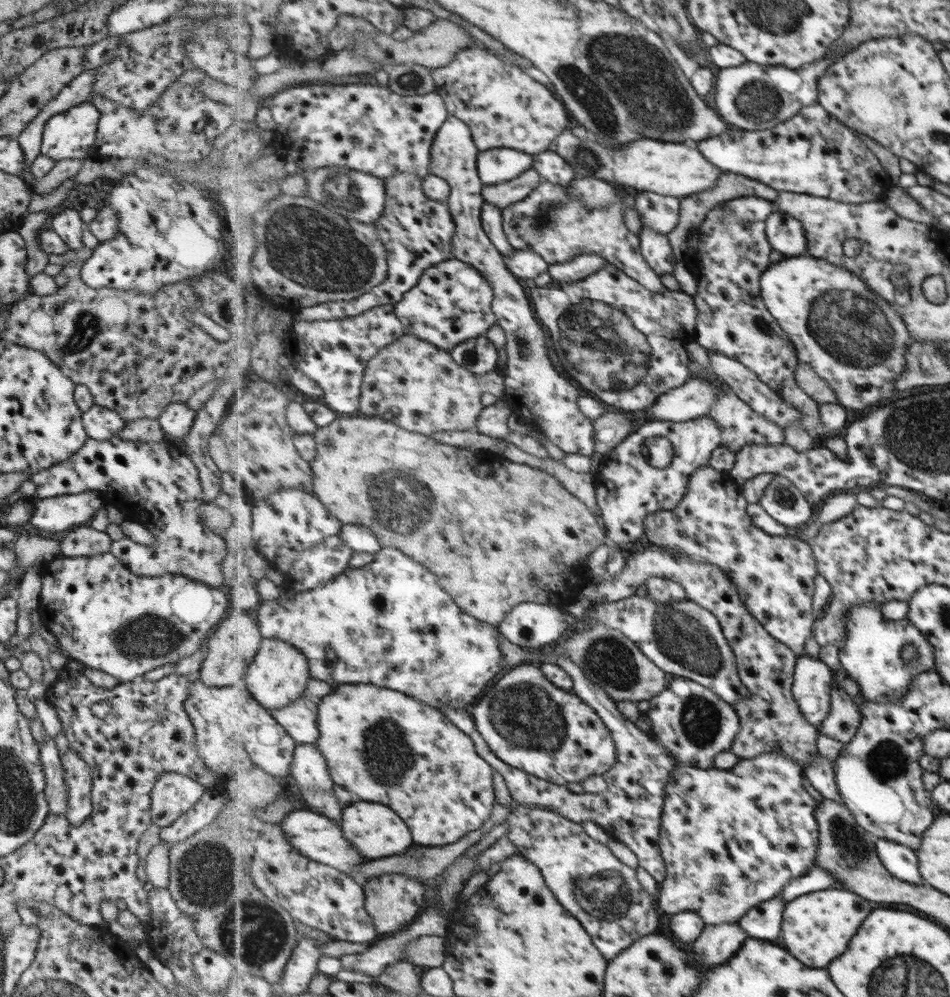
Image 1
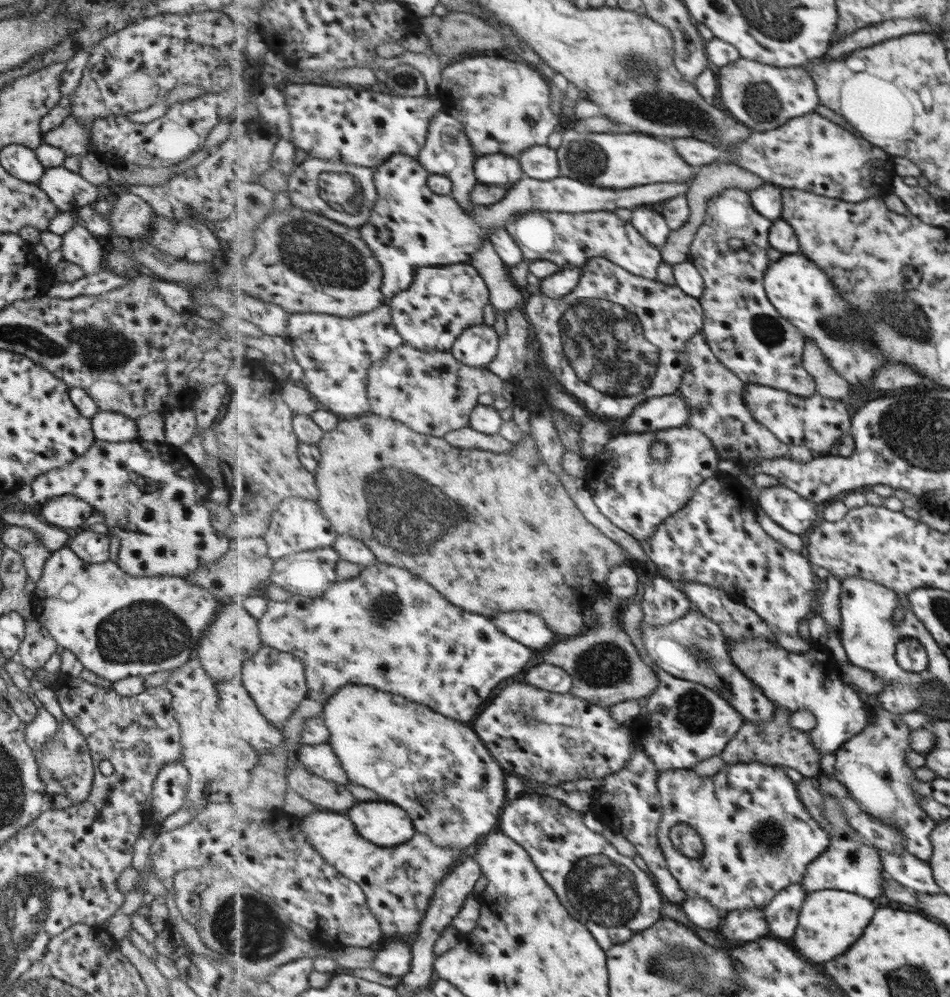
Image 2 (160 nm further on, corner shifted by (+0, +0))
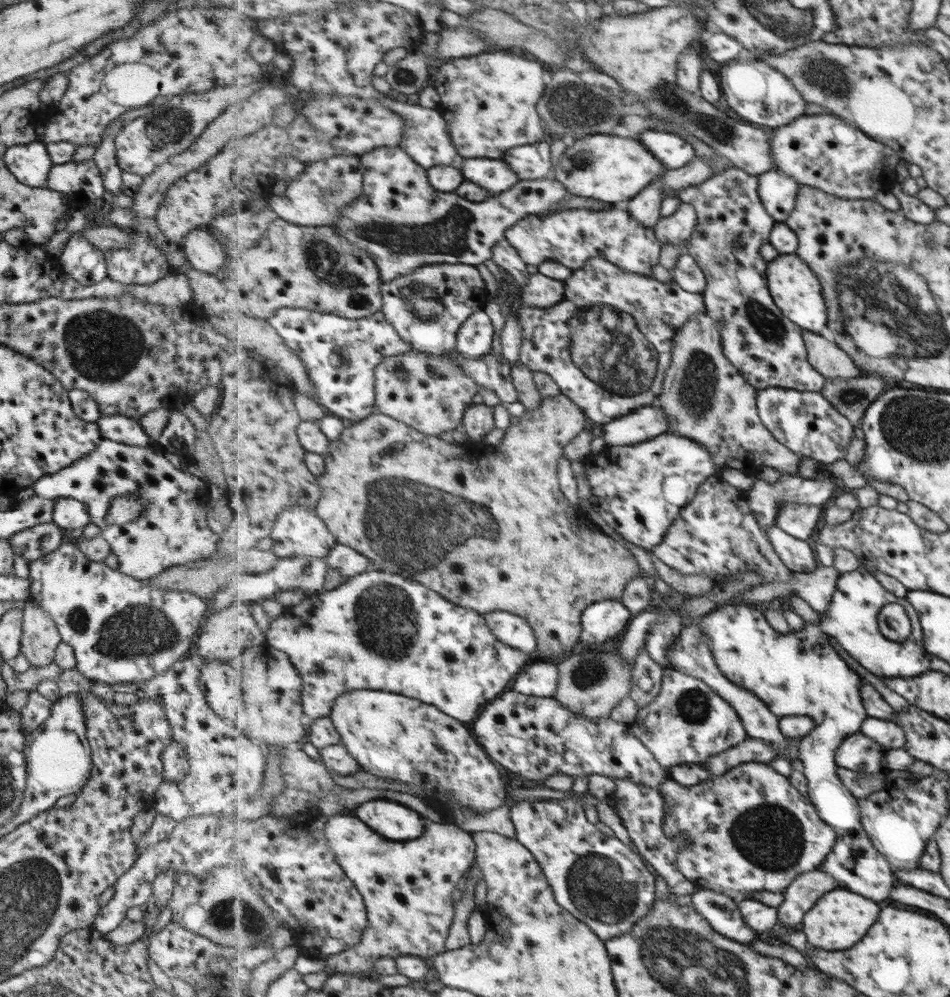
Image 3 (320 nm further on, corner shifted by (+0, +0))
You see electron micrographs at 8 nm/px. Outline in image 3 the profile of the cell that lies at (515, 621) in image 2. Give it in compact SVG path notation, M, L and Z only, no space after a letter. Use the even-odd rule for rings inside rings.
M495 611L485 616L488 627L501 641L513 648L518 648L525 654L534 656L538 638L527 619L506 611Z

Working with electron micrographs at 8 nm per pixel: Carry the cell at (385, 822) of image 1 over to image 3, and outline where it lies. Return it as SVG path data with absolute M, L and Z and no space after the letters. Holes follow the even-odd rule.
M383 798L365 802L352 813L387 840L416 840L429 824L417 810Z

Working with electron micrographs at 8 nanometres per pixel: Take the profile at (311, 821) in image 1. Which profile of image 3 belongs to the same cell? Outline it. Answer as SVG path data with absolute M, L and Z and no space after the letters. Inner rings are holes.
M349 812L329 818L325 836L328 837L329 846L348 874L348 878L364 896L369 921L361 943L350 947L348 951L328 957L326 963L331 973L347 973L370 978L377 975L377 972L374 972L376 962L383 956L395 959L403 955L413 955L431 963L438 955L446 952L449 932L456 918L456 905L452 894L476 863L477 844L471 833L465 832L453 822L444 824L429 822L425 828L425 835L416 840L387 840Z

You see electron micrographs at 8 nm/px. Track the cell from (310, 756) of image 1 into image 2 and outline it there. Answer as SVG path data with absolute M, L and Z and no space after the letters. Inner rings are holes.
M329 743L320 745L301 745L297 761L301 761L307 771L318 774L325 780L342 785L351 784L341 759L334 753Z

